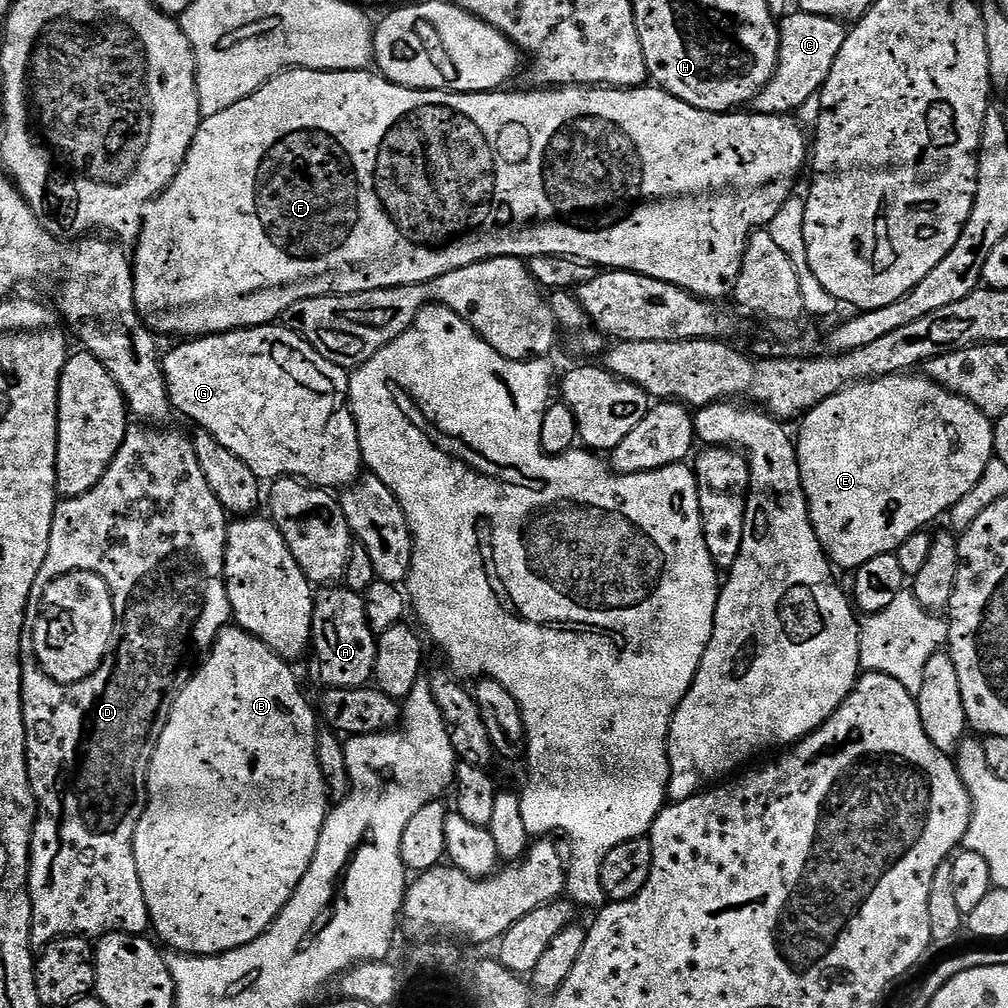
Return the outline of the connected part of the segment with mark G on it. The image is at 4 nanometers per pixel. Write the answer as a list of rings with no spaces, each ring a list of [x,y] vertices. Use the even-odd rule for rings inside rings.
[[[273,322],[177,344],[180,345],[169,352],[167,349],[162,356],[173,409],[193,420],[197,429],[218,438],[262,482],[295,478],[325,490],[343,490],[361,479],[365,463],[348,395],[349,373],[318,354],[301,336]]]

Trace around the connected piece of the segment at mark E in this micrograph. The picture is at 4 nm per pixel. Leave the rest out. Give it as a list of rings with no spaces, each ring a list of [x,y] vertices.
[[[901,374],[898,376],[883,376],[881,380],[867,380],[865,384],[854,384],[851,388],[834,394],[834,398],[826,398],[816,408],[812,408],[803,417],[804,425],[800,428],[800,436],[796,440],[796,453],[800,463],[800,477],[804,493],[808,499],[808,509],[814,530],[822,542],[824,552],[837,569],[849,568],[855,570],[861,568],[870,558],[878,558],[878,554],[895,552],[910,538],[910,534],[927,529],[940,515],[951,513],[952,507],[974,486],[978,486],[978,478],[982,478],[982,472],[994,458],[996,450],[996,429],[993,417],[982,414],[978,406],[974,406],[966,398],[956,396],[953,392],[947,392],[940,384],[935,384],[923,374]]]

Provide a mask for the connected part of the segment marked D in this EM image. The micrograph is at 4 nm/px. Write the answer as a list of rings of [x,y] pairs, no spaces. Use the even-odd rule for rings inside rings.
[[[144,426],[129,427],[118,454],[112,459],[111,466],[95,487],[86,494],[70,496],[57,503],[50,532],[50,550],[46,554],[46,562],[42,564],[42,570],[38,572],[36,585],[32,588],[28,599],[27,619],[34,622],[40,616],[40,603],[50,582],[54,582],[62,574],[78,574],[79,572],[98,574],[110,586],[116,603],[118,621],[118,643],[114,648],[114,658],[109,659],[104,667],[90,678],[77,684],[59,684],[54,682],[54,678],[47,676],[40,669],[31,631],[25,630],[22,634],[20,665],[22,666],[22,706],[24,707],[28,750],[28,777],[38,809],[36,827],[32,829],[32,864],[28,867],[28,893],[32,899],[32,943],[40,950],[47,944],[53,944],[57,938],[62,936],[99,938],[111,932],[142,936],[149,931],[150,917],[138,874],[134,842],[140,825],[140,817],[143,816],[145,810],[142,797],[146,792],[150,762],[154,758],[158,738],[162,738],[162,730],[168,724],[168,715],[172,712],[177,698],[180,697],[180,691],[191,682],[201,667],[202,661],[212,651],[212,645],[216,643],[220,633],[230,624],[232,607],[228,601],[228,587],[224,581],[224,555],[226,554],[230,517],[224,511],[222,502],[218,502],[214,490],[210,490],[210,482],[206,482],[206,474],[202,474],[202,466],[198,464],[198,454],[194,452],[192,445],[192,436],[188,434],[183,436],[180,432],[164,431],[168,430],[149,430]]]

